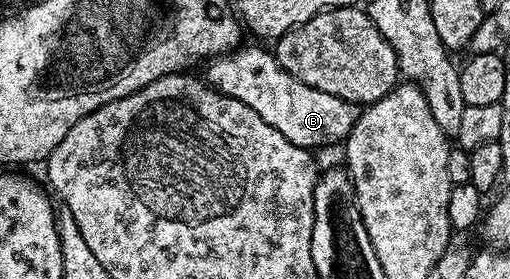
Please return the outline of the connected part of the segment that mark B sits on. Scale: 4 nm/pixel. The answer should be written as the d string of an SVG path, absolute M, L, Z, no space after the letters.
M242 45L225 55L213 56L206 64L205 82L226 96L234 97L258 113L262 121L282 133L288 141L311 151L341 144L356 124L359 106L323 93L283 70L271 50Z

